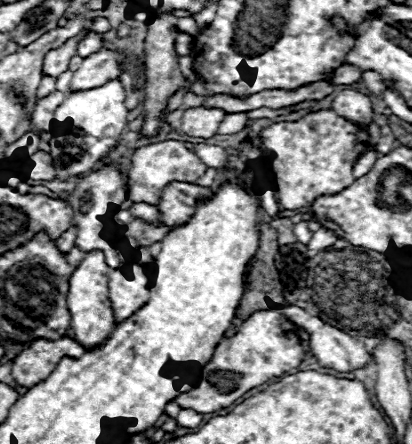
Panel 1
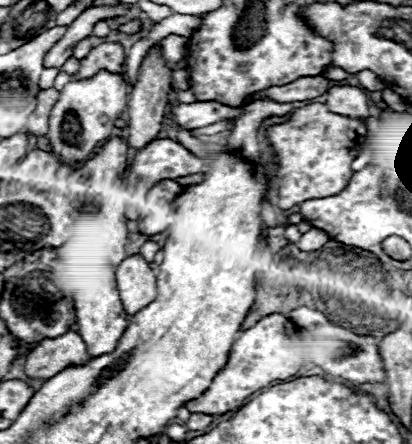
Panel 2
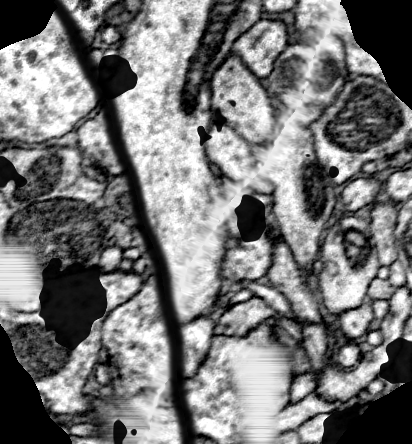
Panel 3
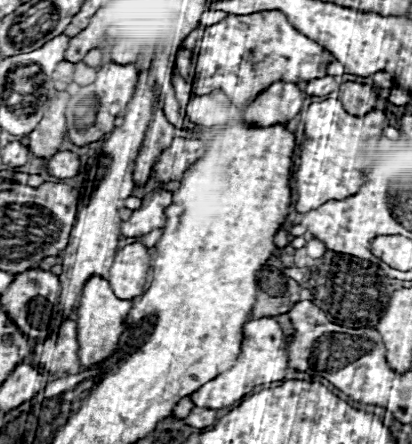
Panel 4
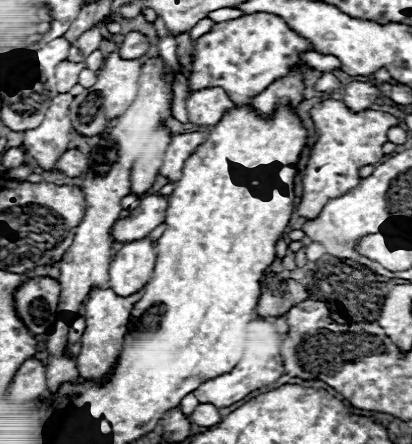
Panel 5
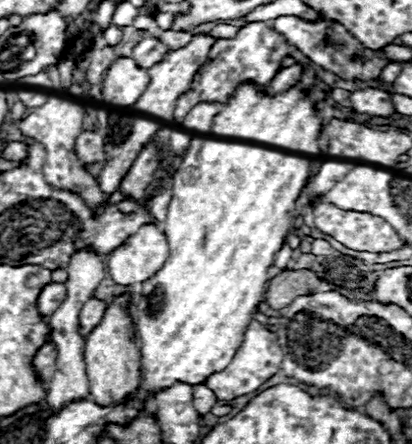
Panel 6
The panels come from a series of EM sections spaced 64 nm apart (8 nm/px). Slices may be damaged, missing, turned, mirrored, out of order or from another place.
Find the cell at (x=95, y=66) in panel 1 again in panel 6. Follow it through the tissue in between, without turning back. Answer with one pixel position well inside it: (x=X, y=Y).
(x=150, y=52)

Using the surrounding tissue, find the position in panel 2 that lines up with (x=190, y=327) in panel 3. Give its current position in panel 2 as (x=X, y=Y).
(x=249, y=126)

